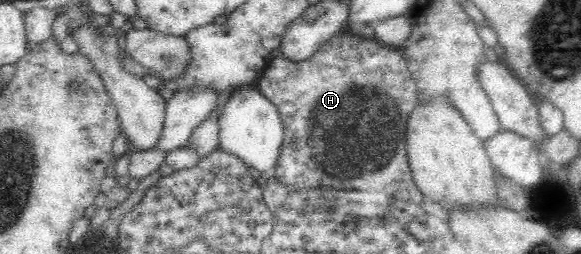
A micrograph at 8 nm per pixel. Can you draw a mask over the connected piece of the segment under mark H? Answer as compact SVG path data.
M341 32L305 62L292 62L276 53L256 86L279 111L284 131L275 176L289 188L379 191L390 197L425 205L411 177L407 154L407 121L418 104L413 74L400 49L356 34Z

